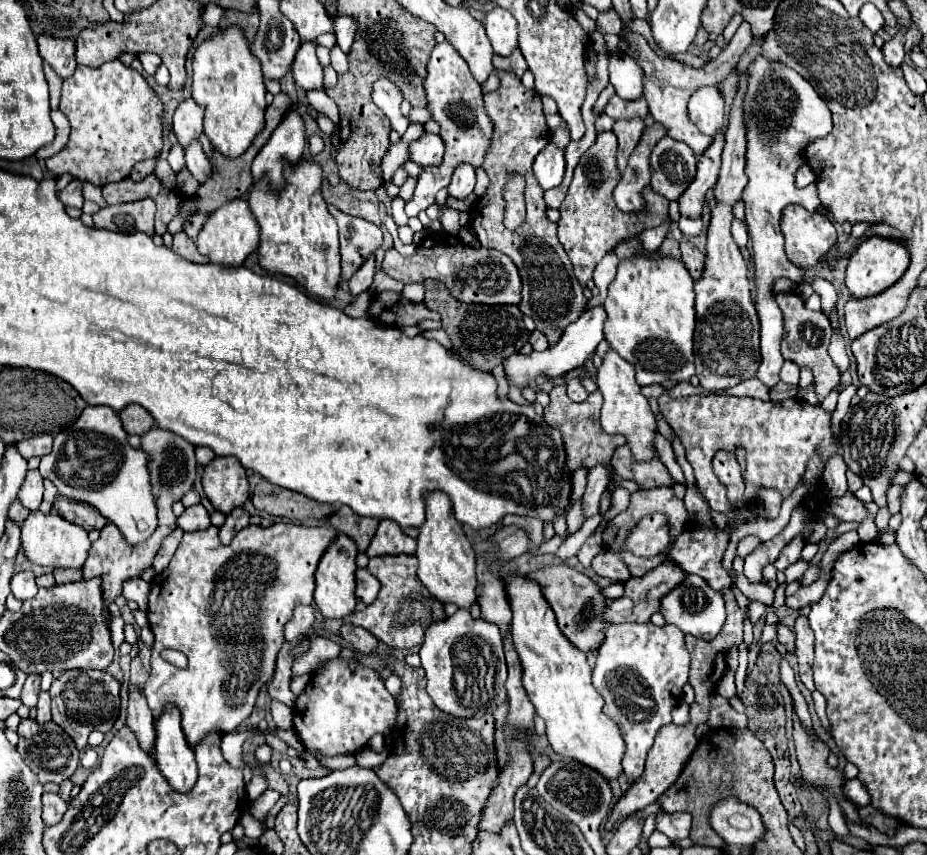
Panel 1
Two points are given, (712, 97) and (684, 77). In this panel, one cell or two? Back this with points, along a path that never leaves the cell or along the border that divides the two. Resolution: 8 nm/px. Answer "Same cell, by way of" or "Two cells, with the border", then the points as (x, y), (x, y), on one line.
Two cells, with the border (713, 136), (702, 134), (698, 130), (698, 127), (689, 119), (687, 105), (690, 96), (702, 86), (718, 85)

